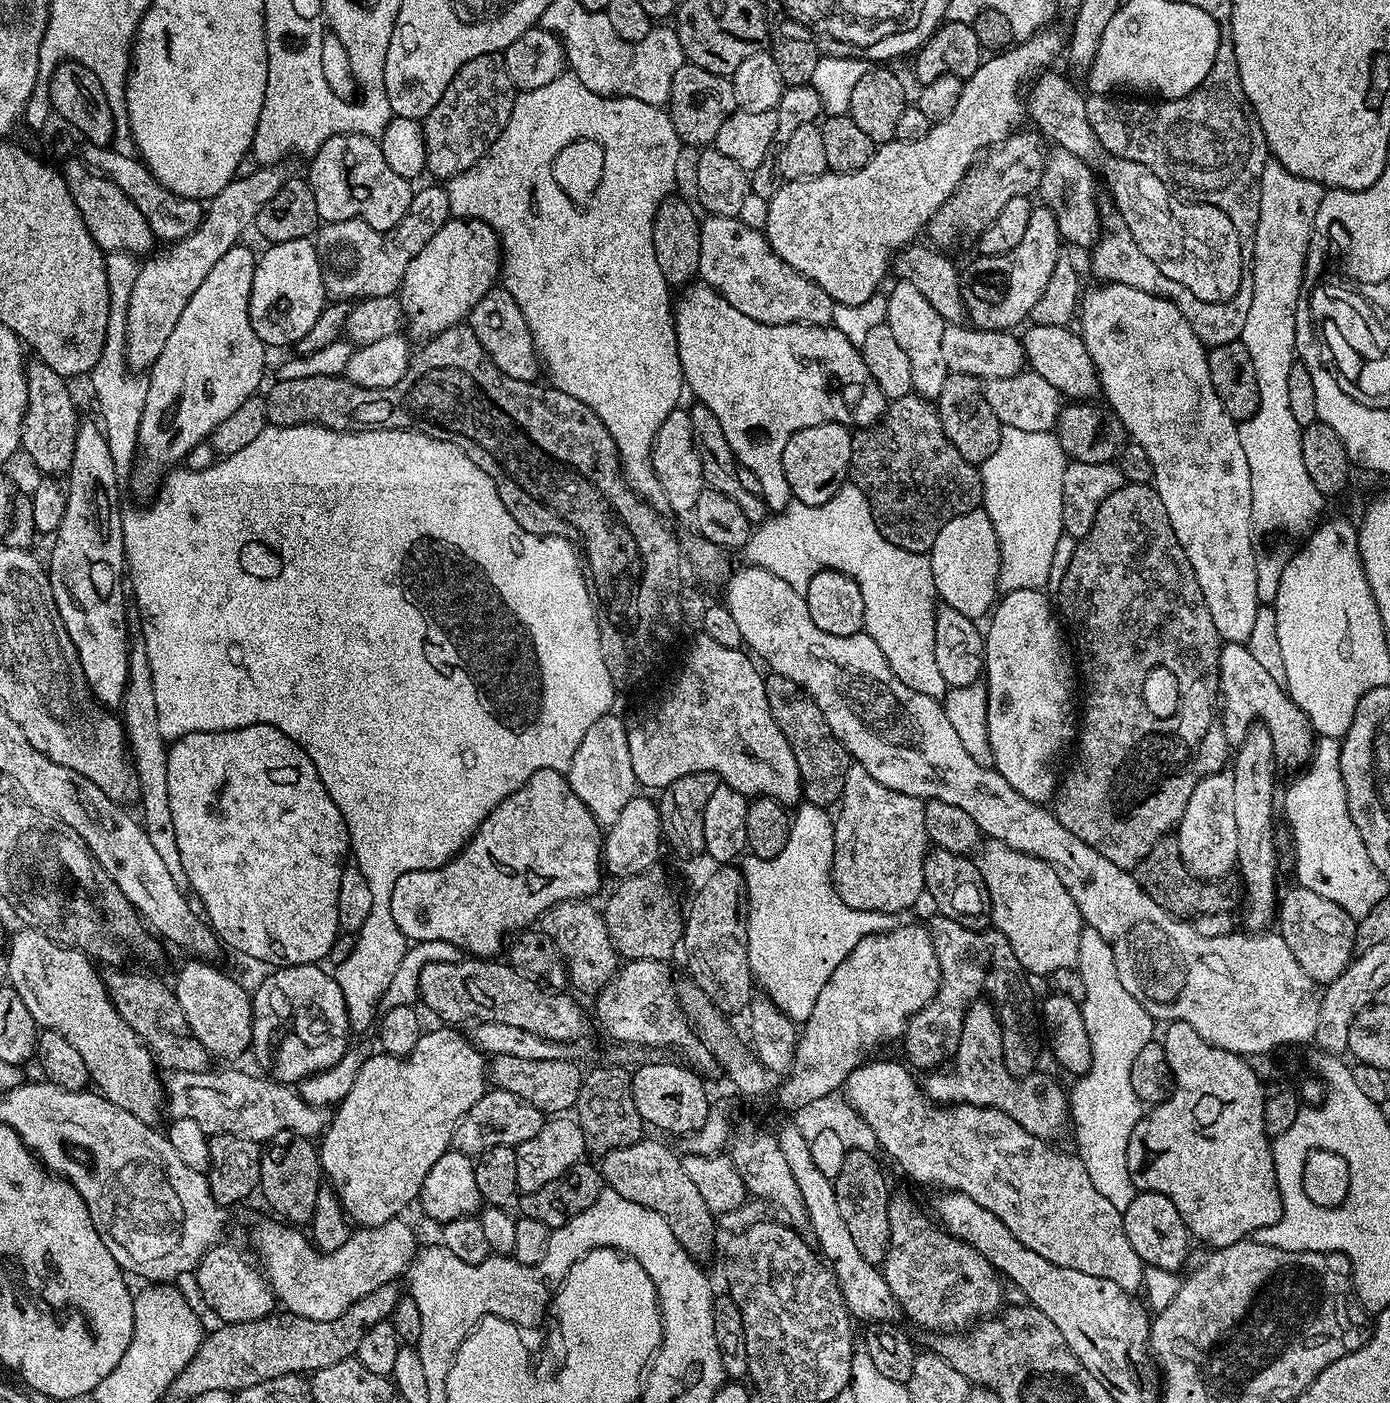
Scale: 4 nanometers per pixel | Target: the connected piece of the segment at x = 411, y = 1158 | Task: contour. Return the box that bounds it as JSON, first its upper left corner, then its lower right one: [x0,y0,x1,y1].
[318,1026,486,1228]

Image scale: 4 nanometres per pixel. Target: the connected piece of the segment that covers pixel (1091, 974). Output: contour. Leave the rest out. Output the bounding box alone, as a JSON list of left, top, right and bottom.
[1070,926,1154,1212]

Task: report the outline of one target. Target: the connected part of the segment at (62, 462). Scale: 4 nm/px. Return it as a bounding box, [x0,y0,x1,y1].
[20,362,81,474]

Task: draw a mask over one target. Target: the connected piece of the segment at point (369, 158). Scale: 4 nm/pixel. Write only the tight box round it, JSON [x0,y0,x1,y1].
[306,132,414,230]

